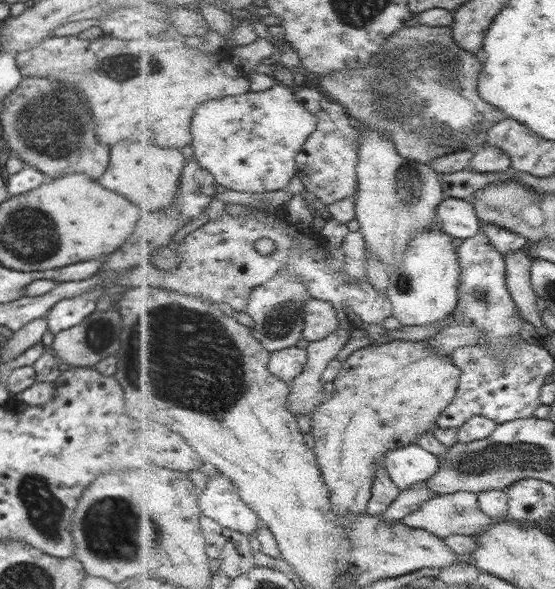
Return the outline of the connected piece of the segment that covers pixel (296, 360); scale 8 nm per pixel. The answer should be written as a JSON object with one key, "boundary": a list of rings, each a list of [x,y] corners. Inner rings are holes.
{"boundary":[[[294,346],[273,352],[270,369],[285,382],[293,384],[294,380],[303,374],[309,361],[310,352],[308,349]]]}

